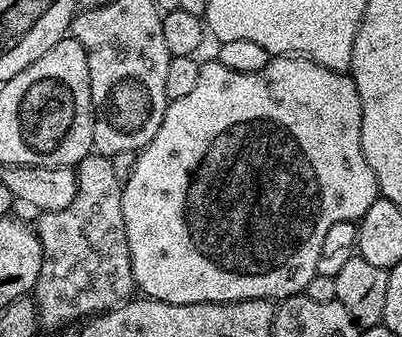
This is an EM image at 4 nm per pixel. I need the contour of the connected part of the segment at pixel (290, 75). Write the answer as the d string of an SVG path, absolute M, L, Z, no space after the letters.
M300 56L274 57L262 70L255 72L254 74L231 72L227 68L223 68L221 62L210 60L208 63L206 61L199 72L199 80L195 83L195 89L193 89L187 96L179 96L179 100L169 103L169 107L167 107L165 115L163 116L163 124L159 124L159 132L155 132L151 144L144 146L144 148L136 155L136 158L137 163L134 164L133 171L130 172L129 178L127 174L121 187L123 222L125 224L125 231L127 232L127 244L129 245L129 251L131 252L133 281L136 289L140 291L144 297L163 300L164 302L170 302L171 304L242 302L243 300L255 300L256 298L284 300L293 297L295 294L304 292L312 278L318 275L317 265L319 264L319 248L323 244L323 236L327 236L327 232L332 226L356 223L367 212L367 208L371 208L371 204L379 196L377 177L375 176L375 172L371 172L371 164L367 164L367 160L363 156L363 148L361 147L361 101L359 100L357 85L353 83L352 77L350 77L348 73L332 70L326 66L321 66L317 62L311 61L310 58L302 58Z

